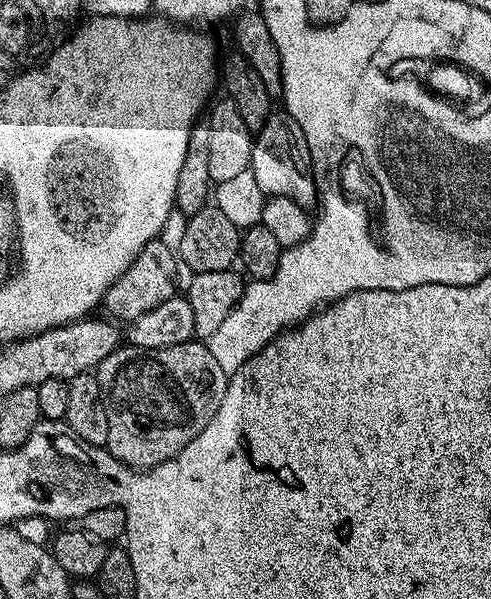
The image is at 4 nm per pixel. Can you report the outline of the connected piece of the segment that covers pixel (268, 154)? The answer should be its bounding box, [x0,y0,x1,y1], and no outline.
[250,110,317,210]

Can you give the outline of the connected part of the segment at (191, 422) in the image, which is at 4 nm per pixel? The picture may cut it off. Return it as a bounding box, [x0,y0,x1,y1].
[94,338,229,470]

